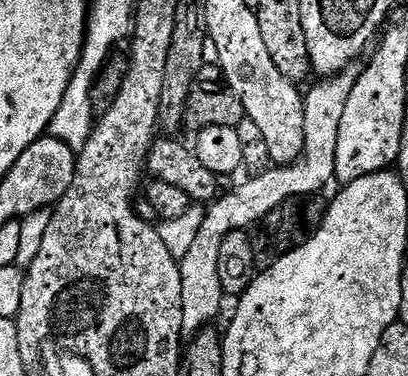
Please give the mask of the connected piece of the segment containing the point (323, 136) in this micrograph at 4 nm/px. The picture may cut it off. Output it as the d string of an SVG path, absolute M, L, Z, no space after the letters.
M349 68L333 74L321 86L304 94L304 151L300 159L279 168L268 168L257 178L241 184L237 190L229 194L223 193L204 210L204 219L194 244L186 252L185 258L179 261L180 279L182 280L182 328L184 334L195 336L205 329L220 314L220 305L224 302L226 291L220 280L218 256L220 245L232 230L247 231L257 224L274 208L278 208L286 200L316 196L320 189L336 176L336 157L338 156L338 128L342 124L342 112L346 108L346 100L350 100L350 92L356 83L357 71Z

